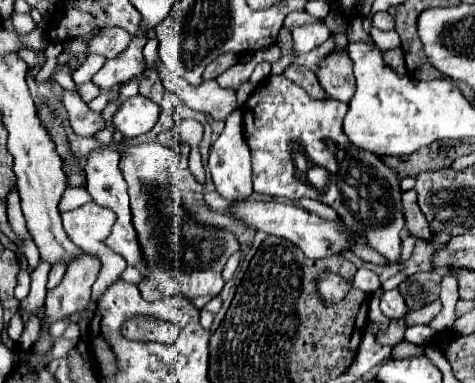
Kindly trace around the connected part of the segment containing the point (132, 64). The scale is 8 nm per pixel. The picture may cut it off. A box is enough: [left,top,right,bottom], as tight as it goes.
[93,36,147,90]

